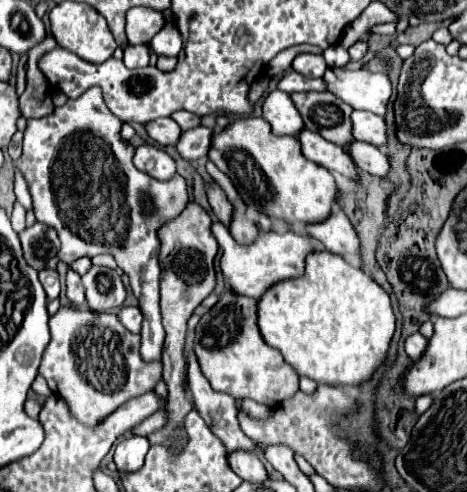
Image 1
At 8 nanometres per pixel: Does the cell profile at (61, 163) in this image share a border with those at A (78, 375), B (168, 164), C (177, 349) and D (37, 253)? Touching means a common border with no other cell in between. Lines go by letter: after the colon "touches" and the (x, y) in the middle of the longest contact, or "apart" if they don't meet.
A: touches (140, 353)
B: touches (148, 173)
C: touches (159, 276)
D: touches (55, 231)

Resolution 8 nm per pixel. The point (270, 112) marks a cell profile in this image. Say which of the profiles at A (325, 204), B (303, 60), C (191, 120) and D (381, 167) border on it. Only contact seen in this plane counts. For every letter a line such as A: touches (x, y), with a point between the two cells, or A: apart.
A: touches (276, 133)
B: apart
C: apart
D: apart

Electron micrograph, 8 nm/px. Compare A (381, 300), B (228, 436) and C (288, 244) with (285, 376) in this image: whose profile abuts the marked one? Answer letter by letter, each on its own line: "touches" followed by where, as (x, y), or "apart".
A: touches (271, 345)
B: touches (209, 381)
C: touches (241, 294)

